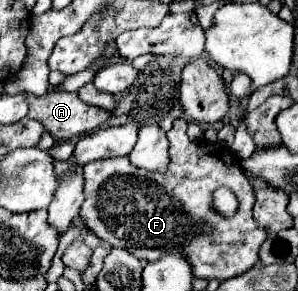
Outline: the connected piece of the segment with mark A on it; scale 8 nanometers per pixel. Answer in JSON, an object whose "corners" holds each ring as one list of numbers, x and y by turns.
{"corners":[[51,90,45,96,29,94,29,116,33,120,41,122,45,126,45,130,55,140,65,142,65,140,69,140,73,136,79,136,83,132,91,132,91,130,99,128,109,118,109,112,103,110,103,108,89,106,89,104,81,102,79,96,77,96,77,92,57,92,57,90]]}

